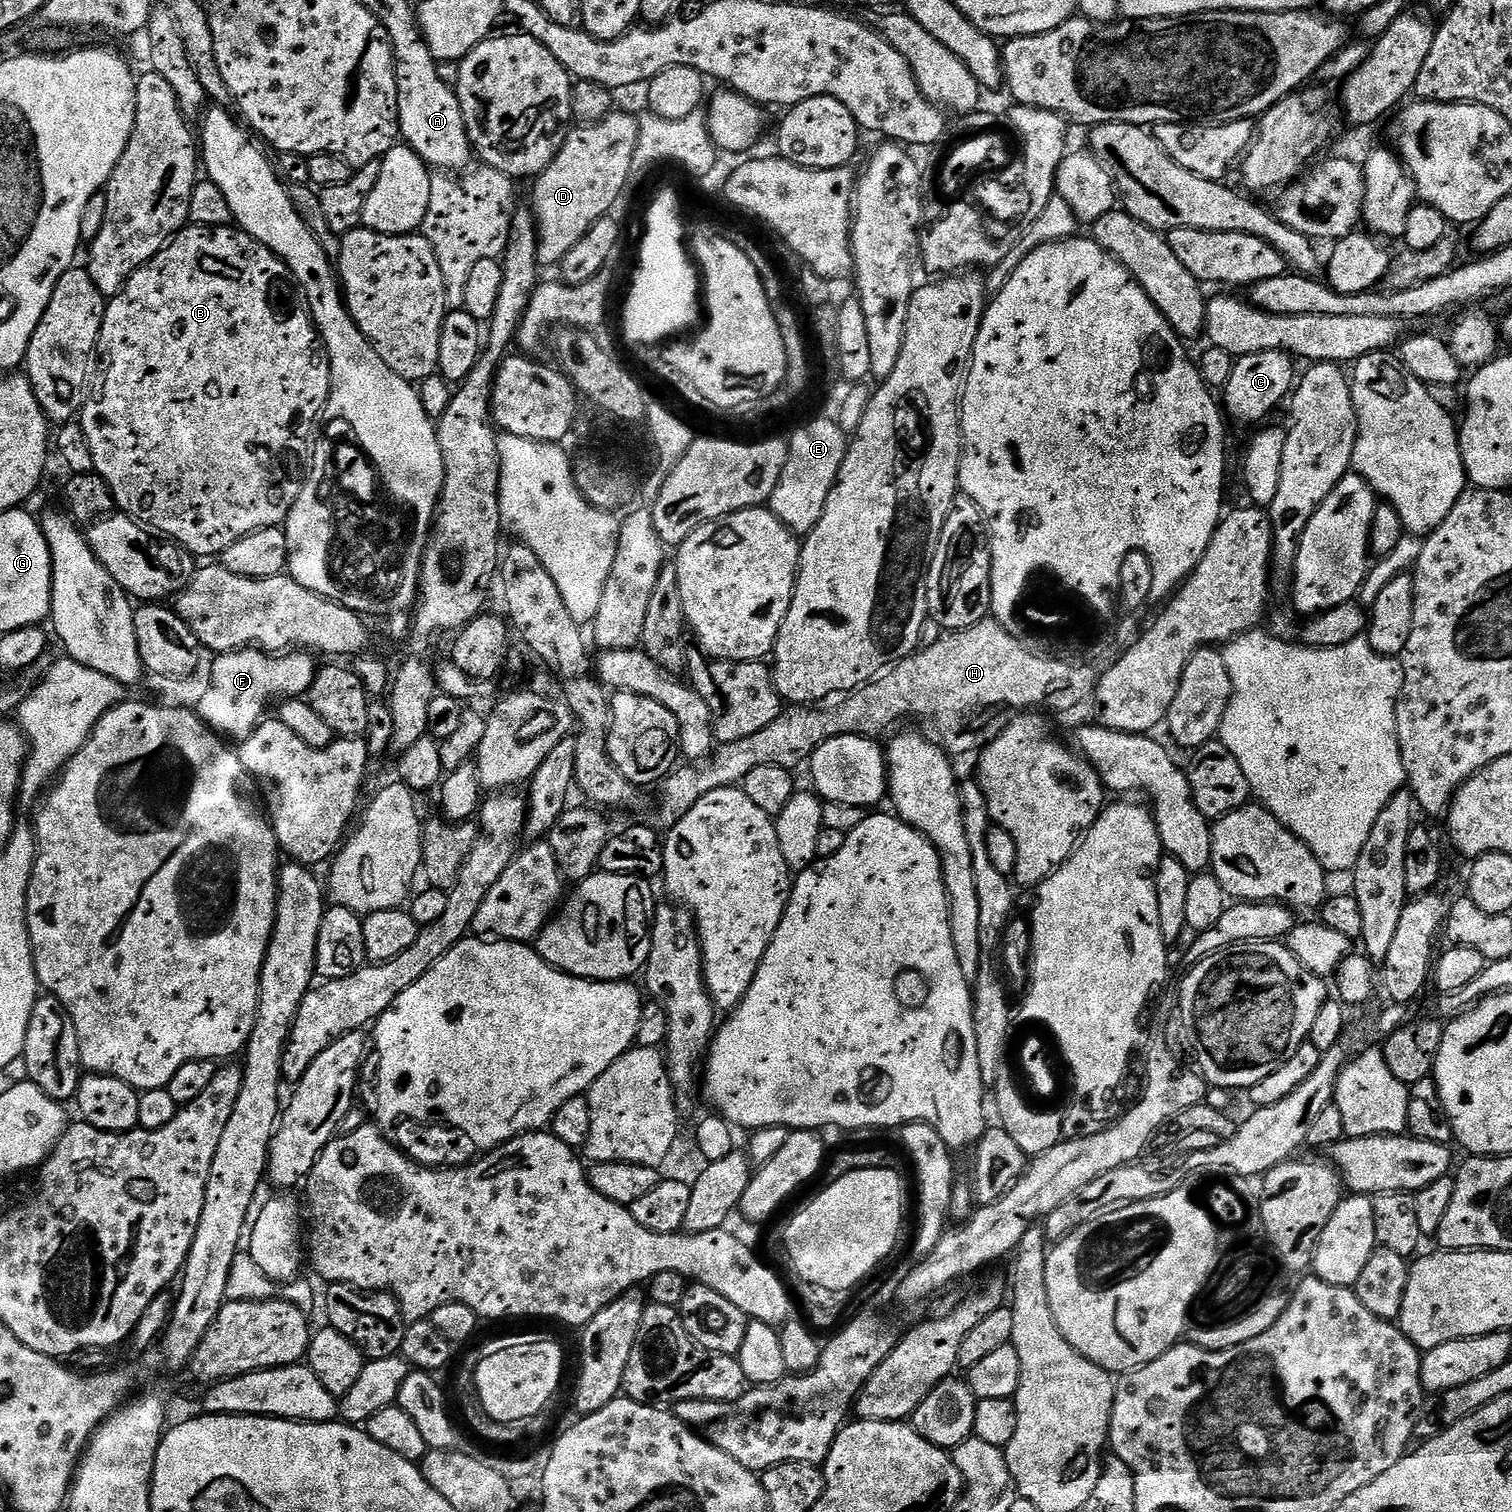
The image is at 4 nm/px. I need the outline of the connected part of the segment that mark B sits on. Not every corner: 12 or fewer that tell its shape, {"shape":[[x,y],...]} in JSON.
{"shape":[[185,226],[107,301],[78,423],[193,557],[283,525],[327,404],[286,265]]}

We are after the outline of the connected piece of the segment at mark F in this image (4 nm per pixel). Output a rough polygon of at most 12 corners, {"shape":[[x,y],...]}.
{"shape":[[304,650],[217,655],[200,719],[245,740],[271,700],[307,693],[318,664]]}

